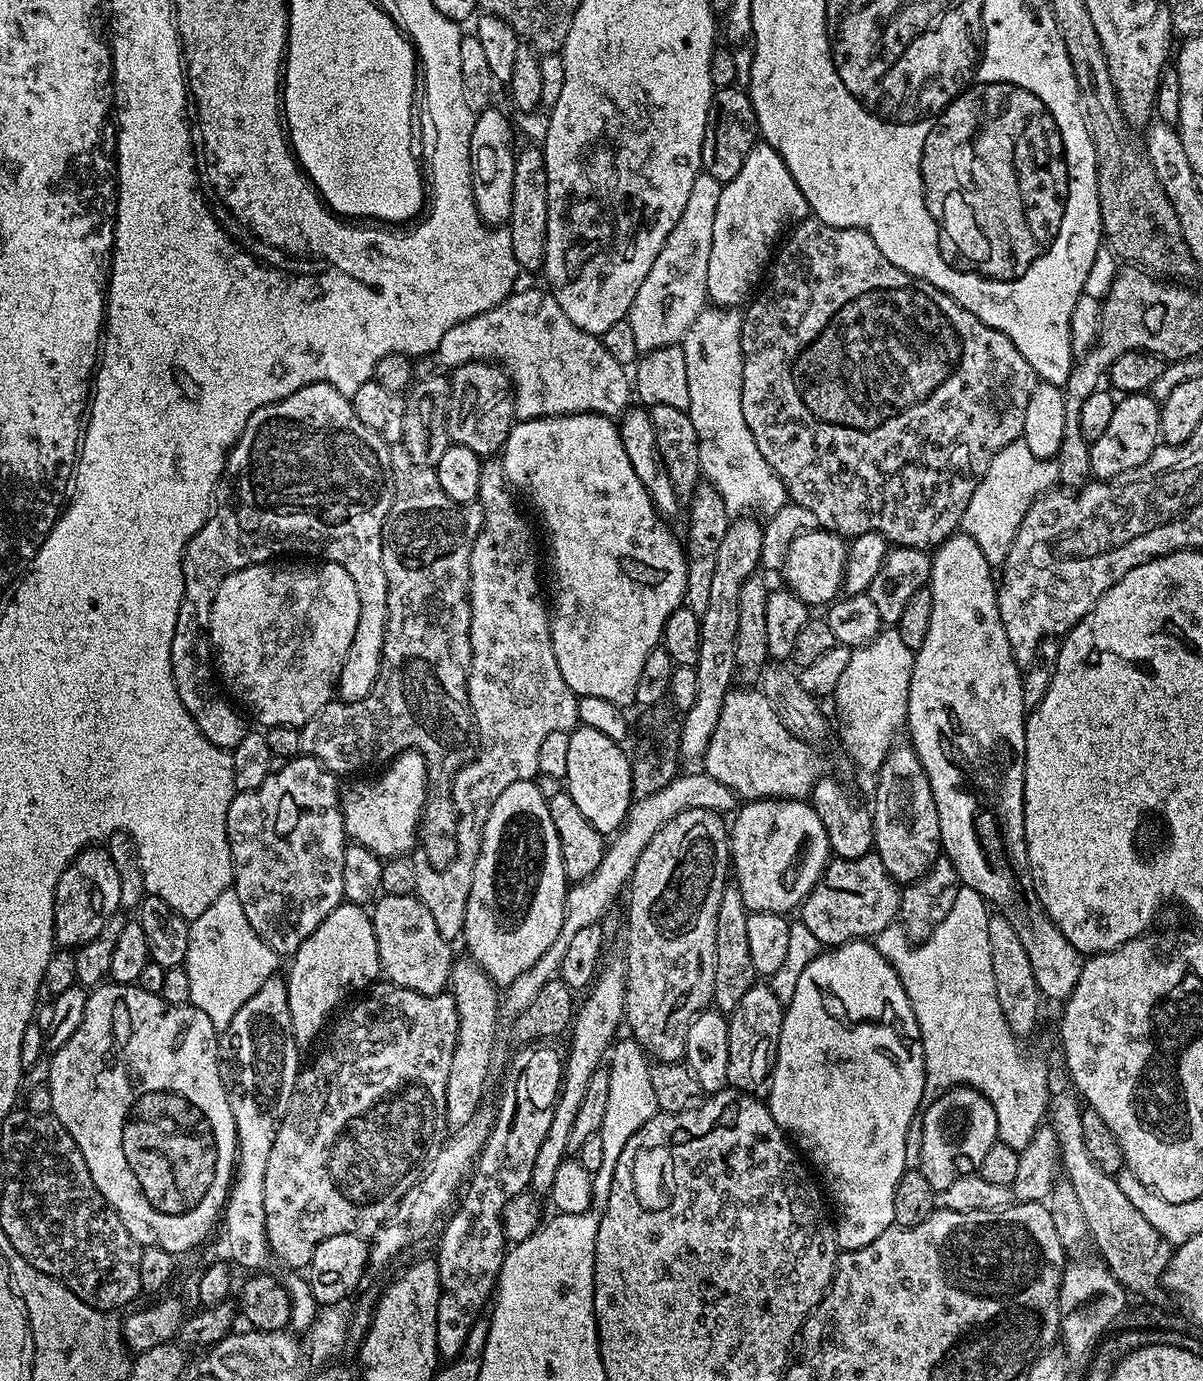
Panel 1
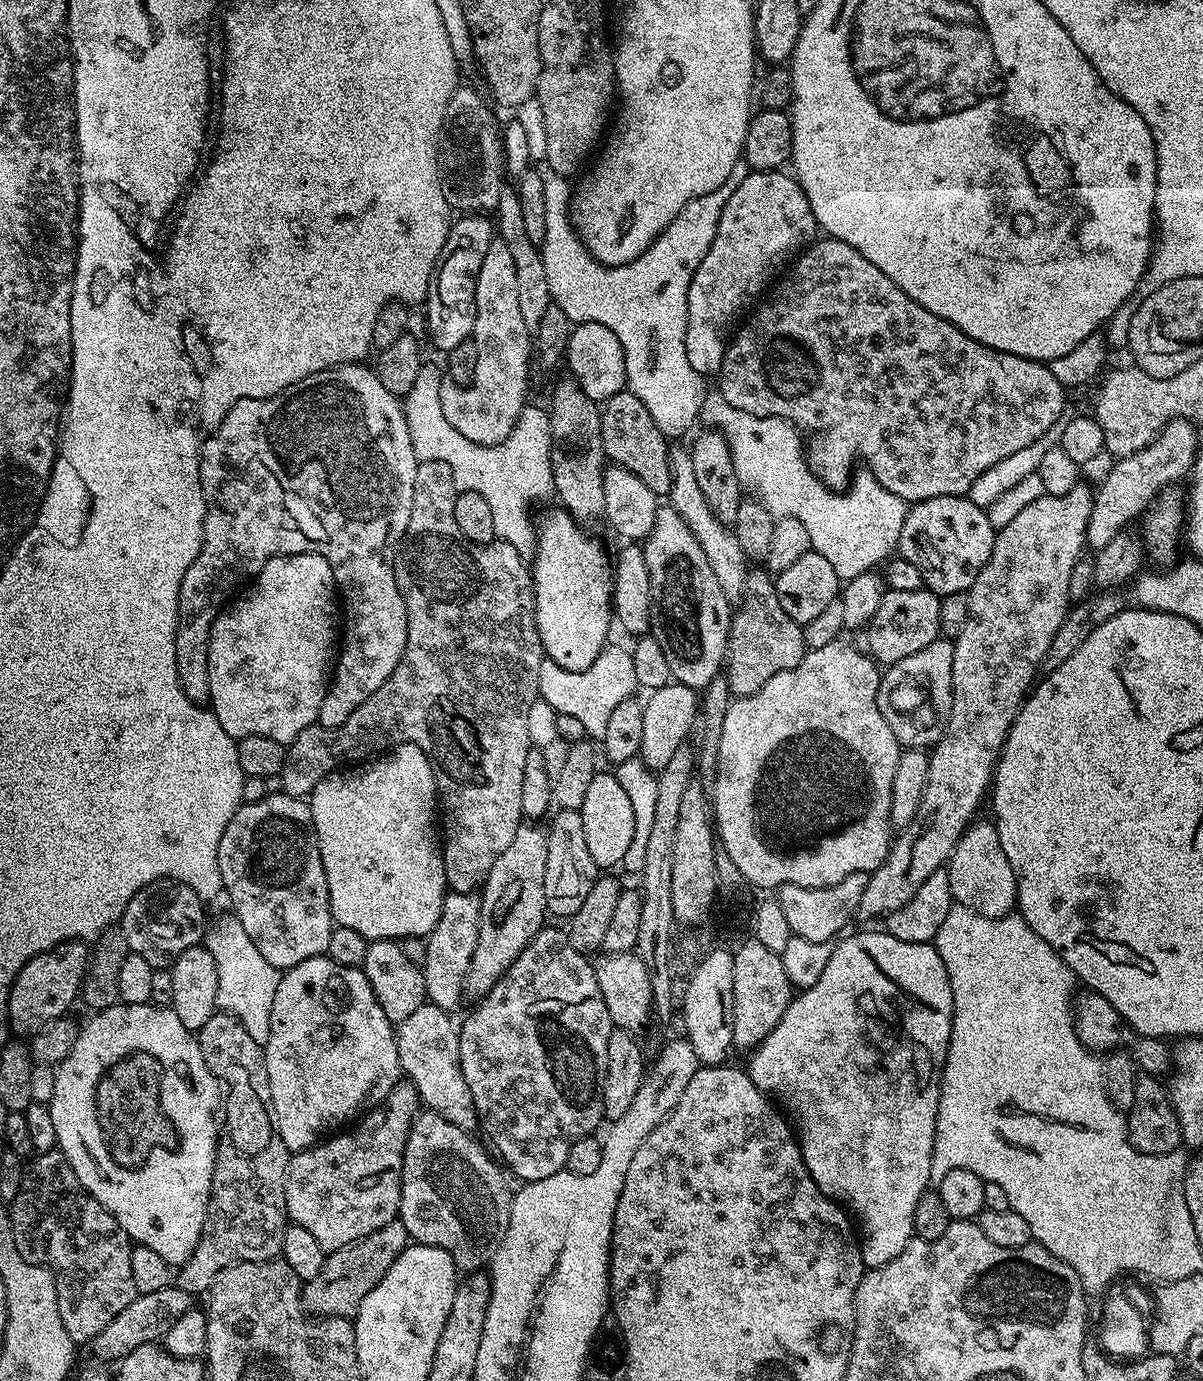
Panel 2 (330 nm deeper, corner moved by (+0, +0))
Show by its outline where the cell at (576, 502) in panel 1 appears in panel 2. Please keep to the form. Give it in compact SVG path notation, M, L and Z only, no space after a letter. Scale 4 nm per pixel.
M555 506L544 517L539 517L536 529L536 550L530 560L532 585L536 595L536 625L544 655L568 671L586 671L609 643L608 627L613 627L612 576L614 564L596 540L587 536L563 507Z

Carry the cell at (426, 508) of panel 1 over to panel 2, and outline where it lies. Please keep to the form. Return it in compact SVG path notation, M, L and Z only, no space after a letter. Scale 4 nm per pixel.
M422 460L417 463L414 474L414 502L410 510L410 522L404 531L404 537L396 549L394 560L394 578L398 590L404 599L406 606L406 646L402 650L402 658L398 666L394 666L394 674L342 722L342 726L327 728L319 722L311 724L298 738L287 745L284 753L284 765L280 774L283 779L284 791L287 796L311 797L312 791L331 772L343 769L345 766L356 766L361 762L367 762L383 753L391 750L398 744L413 744L428 755L432 764L432 772L436 775L436 791L439 803L442 805L442 816L448 821L442 824L442 855L444 857L444 883L454 892L476 892L484 883L484 879L490 874L498 854L510 846L514 834L520 829L524 811L522 810L522 774L526 774L526 754L533 742L529 735L529 711L540 695L539 671L544 660L544 647L538 634L536 625L536 595L532 585L532 570L529 561L514 546L510 546L504 540L493 540L491 544L475 544L458 530L458 522L454 522L454 502L456 501L456 487L454 486L454 474L446 462L437 460Z

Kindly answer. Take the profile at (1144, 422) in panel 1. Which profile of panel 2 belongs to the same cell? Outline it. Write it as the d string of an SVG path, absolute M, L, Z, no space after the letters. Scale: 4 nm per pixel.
M1084 482L1075 484L1069 492L1061 496L1042 495L1037 501L1031 502L1028 506L1023 507L1006 526L998 529L996 541L994 542L994 550L990 554L986 566L982 566L978 578L974 578L971 588L967 591L968 597L970 598L970 619L966 622L966 626L962 626L962 630L954 638L952 709L950 710L950 718L948 719L948 725L942 734L942 738L930 752L928 777L924 783L924 793L922 794L922 802L918 806L918 814L914 814L910 826L899 829L898 835L893 839L892 848L888 852L888 857L882 862L882 866L878 866L874 871L868 873L866 890L862 893L862 902L856 911L856 916L859 919L872 920L875 916L886 918L894 910L902 910L902 906L906 906L906 902L910 902L910 898L914 898L914 894L918 894L918 890L922 887L922 882L926 882L926 878L930 878L930 874L934 874L934 870L944 868L947 865L949 858L952 857L952 852L956 849L958 842L962 838L962 834L967 830L968 825L973 823L975 816L972 815L979 810L980 803L983 800L985 803L986 797L989 795L992 787L992 781L996 775L996 764L1000 760L1000 752L1004 749L1004 743L1008 737L1010 726L1016 721L1016 716L1020 712L1020 708L1024 705L1024 701L1030 689L1033 687L1034 681L1037 679L1038 669L1041 667L1044 655L1050 647L1050 642L1054 639L1054 634L1057 634L1058 628L1062 626L1064 617L1070 611L1070 574L1074 568L1074 564L1082 558L1083 552L1080 551L1085 551L1086 548L1088 523L1090 522L1092 498L1094 495L1093 489L1091 487L1088 489L1086 484Z

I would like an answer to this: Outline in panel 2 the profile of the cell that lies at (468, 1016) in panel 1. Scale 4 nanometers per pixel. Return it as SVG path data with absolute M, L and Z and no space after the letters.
M532 822L521 823L510 846L498 854L490 874L482 885L478 946L464 979L464 991L469 997L484 996L506 974L506 970L526 950L526 946L545 927L548 899L544 889L548 833Z

